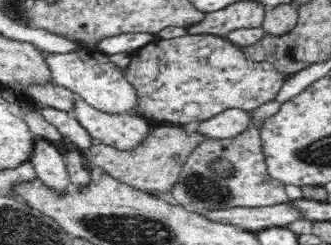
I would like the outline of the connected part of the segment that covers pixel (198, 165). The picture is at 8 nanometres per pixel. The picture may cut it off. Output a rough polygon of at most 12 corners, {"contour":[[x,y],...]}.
{"contour":[[261,131],[205,139],[171,194],[189,212],[291,202]]}

